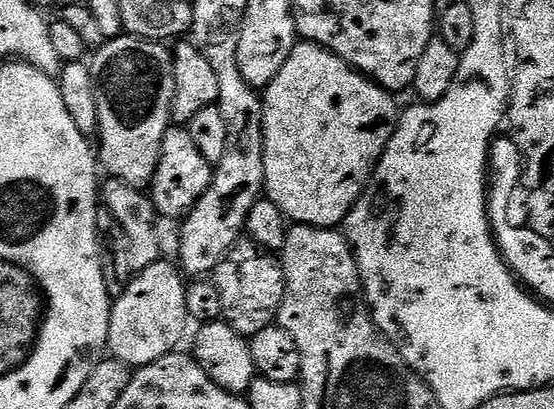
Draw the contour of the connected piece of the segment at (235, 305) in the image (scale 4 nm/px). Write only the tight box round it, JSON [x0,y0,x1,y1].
[212,239,286,338]

